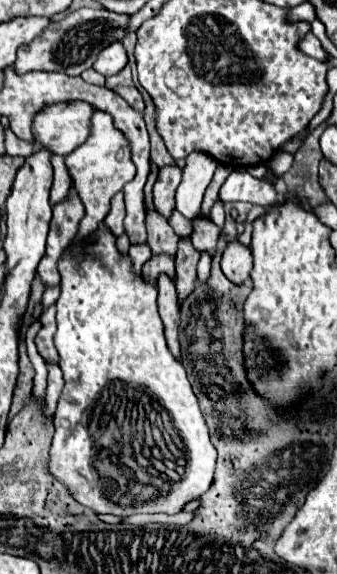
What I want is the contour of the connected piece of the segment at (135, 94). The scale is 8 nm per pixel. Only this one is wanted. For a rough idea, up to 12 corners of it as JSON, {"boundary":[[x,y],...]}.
{"boundary":[[136,86],[112,88],[134,110],[144,112],[144,100]]}

